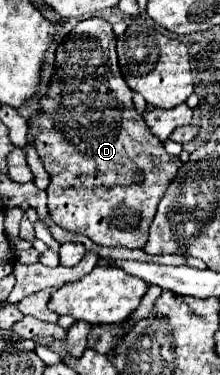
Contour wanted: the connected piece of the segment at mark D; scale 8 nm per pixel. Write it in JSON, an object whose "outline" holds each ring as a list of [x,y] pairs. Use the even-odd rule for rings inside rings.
{"outline":[[[88,18],[78,22],[58,46],[50,90],[40,100],[40,112],[30,118],[28,138],[34,140],[38,156],[50,174],[50,186],[46,188],[48,210],[60,228],[82,234],[100,246],[144,248],[156,206],[164,194],[164,184],[176,176],[182,162],[164,150],[160,140],[144,124],[142,114],[134,108],[132,90],[116,58],[116,34],[106,20]],[[138,170],[144,172],[144,180],[134,184],[134,172]]]}

